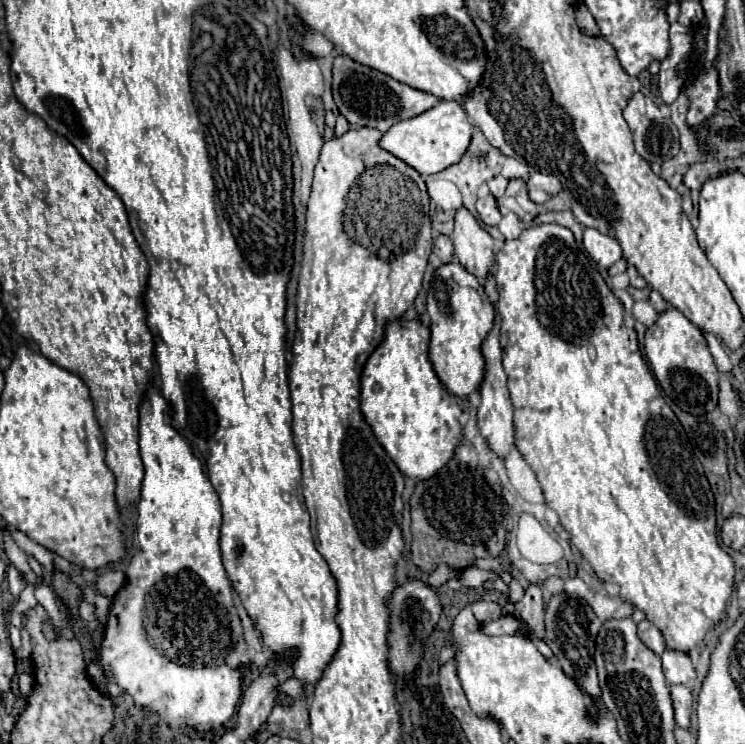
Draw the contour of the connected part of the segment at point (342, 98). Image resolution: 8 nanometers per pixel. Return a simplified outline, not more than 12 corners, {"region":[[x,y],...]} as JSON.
{"region":[[345,54],[333,98],[351,126],[381,132],[439,102]]}

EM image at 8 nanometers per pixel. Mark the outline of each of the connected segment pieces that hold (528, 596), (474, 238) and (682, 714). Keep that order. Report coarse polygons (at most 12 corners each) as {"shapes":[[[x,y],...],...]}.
{"shapes":[[[537,584],[515,604],[515,616],[529,624],[533,640],[543,638],[543,596]],[[465,206],[451,234],[457,260],[479,280],[491,274],[493,238]],[[677,684],[671,688],[675,722],[689,726],[693,696]]]}

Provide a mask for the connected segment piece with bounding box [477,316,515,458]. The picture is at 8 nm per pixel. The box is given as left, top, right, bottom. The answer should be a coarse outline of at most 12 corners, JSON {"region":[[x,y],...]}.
{"region":[[499,316],[481,344],[479,430],[499,456],[513,448],[513,406]]}

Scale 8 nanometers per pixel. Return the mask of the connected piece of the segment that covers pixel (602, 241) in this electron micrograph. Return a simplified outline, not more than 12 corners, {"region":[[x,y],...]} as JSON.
{"region":[[587,228],[583,246],[601,268],[621,260],[615,238]]}

